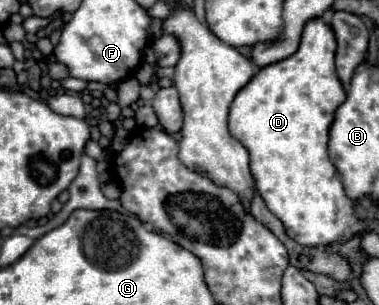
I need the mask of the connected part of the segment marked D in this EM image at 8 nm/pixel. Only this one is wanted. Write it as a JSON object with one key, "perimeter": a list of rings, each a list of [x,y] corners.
{"perimeter":[[[314,18],[310,20],[306,26],[304,26],[304,32],[302,32],[302,42],[300,42],[300,48],[296,54],[292,54],[290,58],[286,60],[280,60],[276,64],[270,64],[270,66],[264,66],[260,68],[260,72],[236,94],[232,106],[230,106],[230,116],[228,116],[228,130],[230,134],[244,144],[244,148],[250,152],[250,170],[252,170],[252,176],[256,180],[256,190],[258,194],[264,198],[266,206],[272,210],[272,214],[276,214],[282,224],[286,226],[286,232],[292,240],[296,240],[298,244],[304,244],[304,246],[326,246],[326,244],[332,244],[332,242],[338,242],[338,240],[348,240],[350,236],[354,236],[358,230],[360,230],[360,222],[358,218],[354,216],[354,202],[344,194],[344,188],[342,188],[342,180],[340,180],[340,174],[336,172],[334,164],[330,162],[328,158],[328,132],[330,132],[330,126],[334,122],[334,110],[338,110],[338,106],[346,100],[346,92],[344,92],[344,86],[342,82],[338,80],[336,76],[336,70],[334,70],[334,50],[338,48],[338,42],[334,42],[334,30],[330,30],[330,24],[326,24],[324,20],[320,18]]]}

